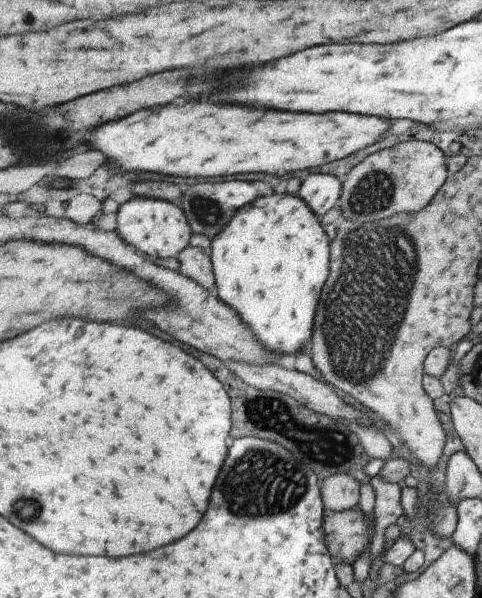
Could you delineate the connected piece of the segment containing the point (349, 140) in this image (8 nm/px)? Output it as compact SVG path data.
M189 101L183 105L165 105L159 109L137 111L123 121L107 123L99 127L95 143L87 145L105 153L108 166L119 169L137 169L173 175L173 177L225 177L235 173L271 173L287 175L293 171L323 167L331 161L343 159L367 145L379 141L389 131L389 121L381 117L353 115L353 113L291 113L277 109L255 109L231 103L211 103L207 101Z

